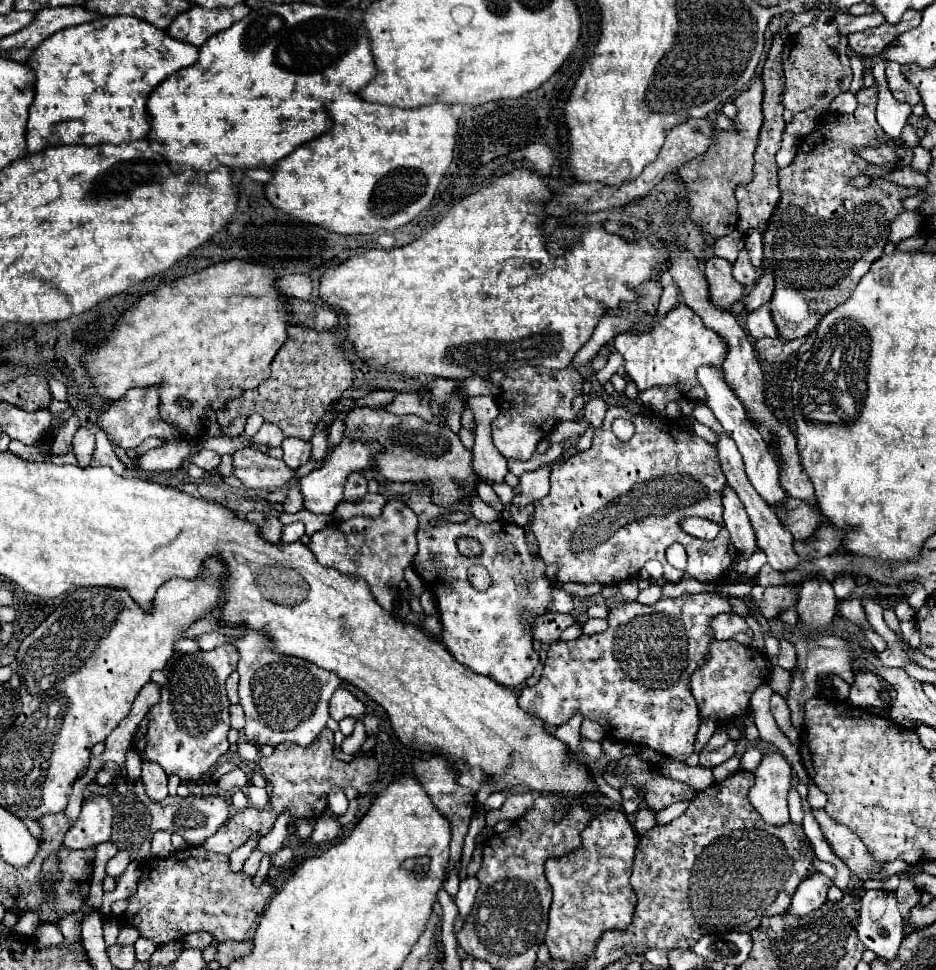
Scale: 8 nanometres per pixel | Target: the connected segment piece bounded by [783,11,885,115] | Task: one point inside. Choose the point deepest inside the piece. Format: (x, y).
(816, 62)

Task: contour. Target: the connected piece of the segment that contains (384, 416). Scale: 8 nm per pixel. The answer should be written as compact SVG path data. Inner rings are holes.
M353 409L345 419L347 439L359 439L363 443L377 441L383 449L371 457L371 467L379 471L387 481L415 483L429 479L435 487L435 503L441 507L453 505L461 497L459 483L477 487L477 477L471 467L471 451L459 441L459 435L449 427L429 423L417 415L393 415L385 409Z

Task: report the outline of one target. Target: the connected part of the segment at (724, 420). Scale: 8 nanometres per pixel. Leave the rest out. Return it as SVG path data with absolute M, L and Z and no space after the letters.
M699 367L697 377L701 381L701 385L707 391L707 407L715 413L715 417L719 419L719 423L723 425L723 429L731 435L731 439L737 443L743 461L745 461L745 469L747 469L747 477L751 481L751 485L755 487L755 491L767 501L767 503L779 503L787 499L787 493L781 489L779 485L779 465L775 455L769 451L767 441L763 439L763 435L757 431L755 425L751 425L747 421L745 409L741 405L741 401L735 397L735 393L729 389L729 385L723 379L723 371L721 369L713 369L713 367Z

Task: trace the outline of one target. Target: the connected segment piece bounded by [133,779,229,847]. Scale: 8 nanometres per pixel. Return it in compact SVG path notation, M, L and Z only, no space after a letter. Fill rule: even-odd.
M137 779L137 783L133 785L133 791L137 791L139 799L147 805L149 813L151 813L151 825L149 825L149 831L155 833L155 831L169 831L169 833L179 833L187 845L203 845L203 841L207 837L211 837L227 819L229 819L229 803L223 799L223 797L167 797L165 801L151 801L145 797L145 791L143 791L143 783L141 779Z

